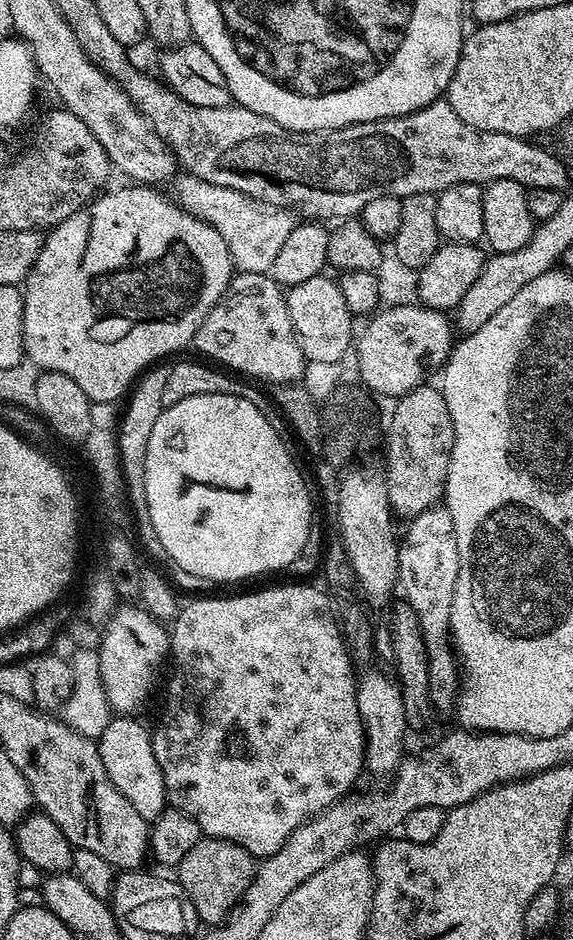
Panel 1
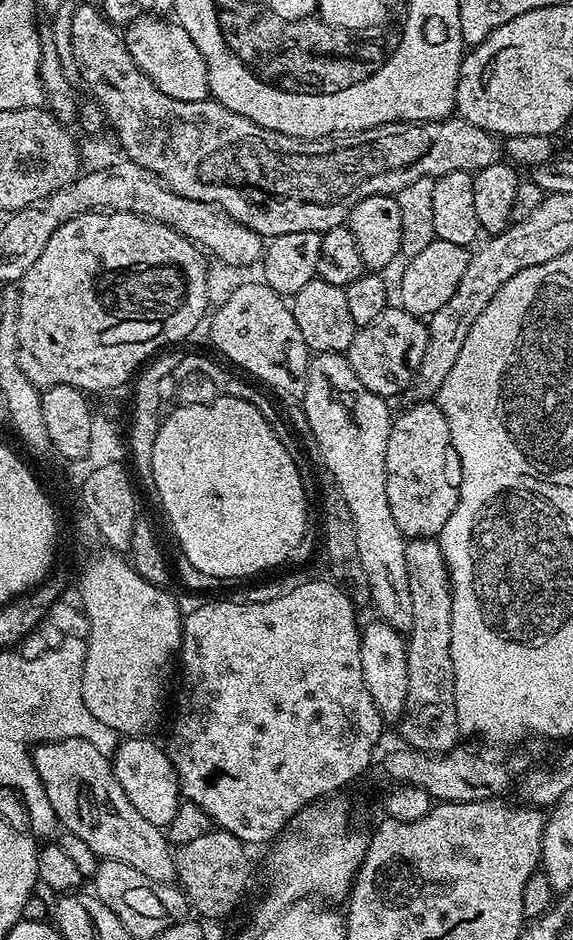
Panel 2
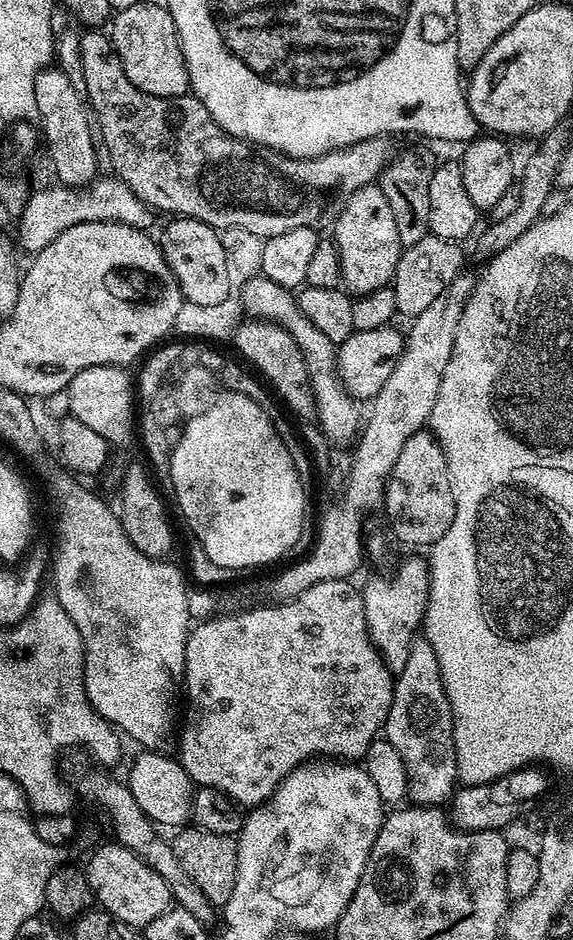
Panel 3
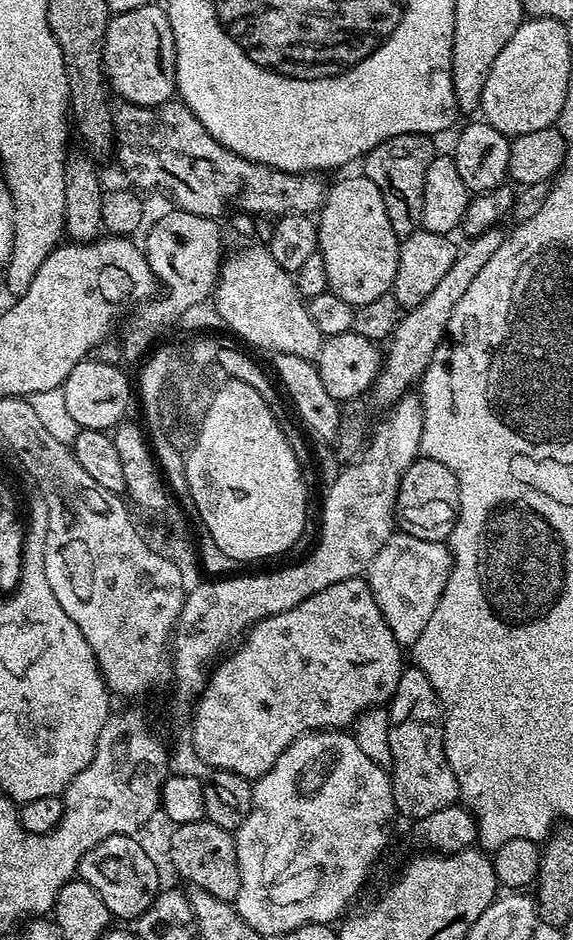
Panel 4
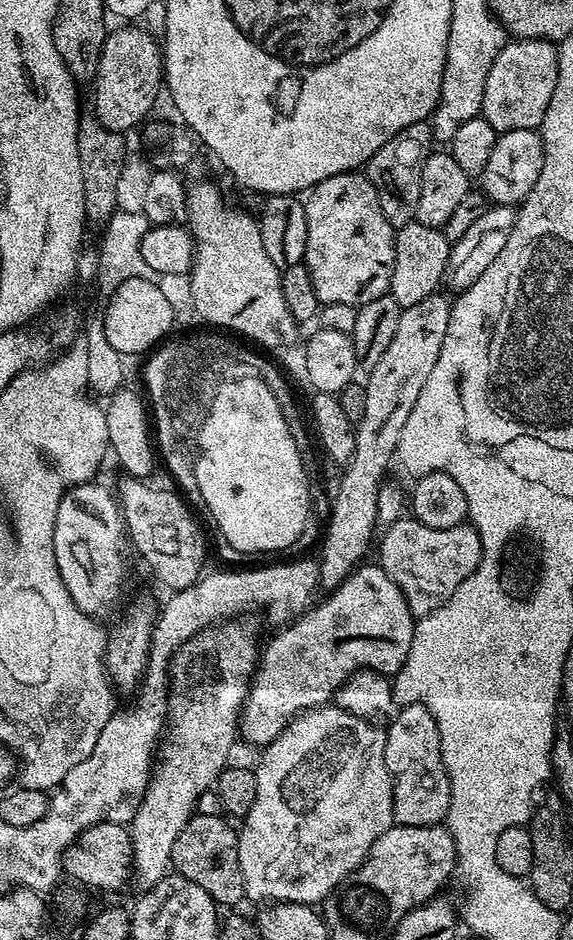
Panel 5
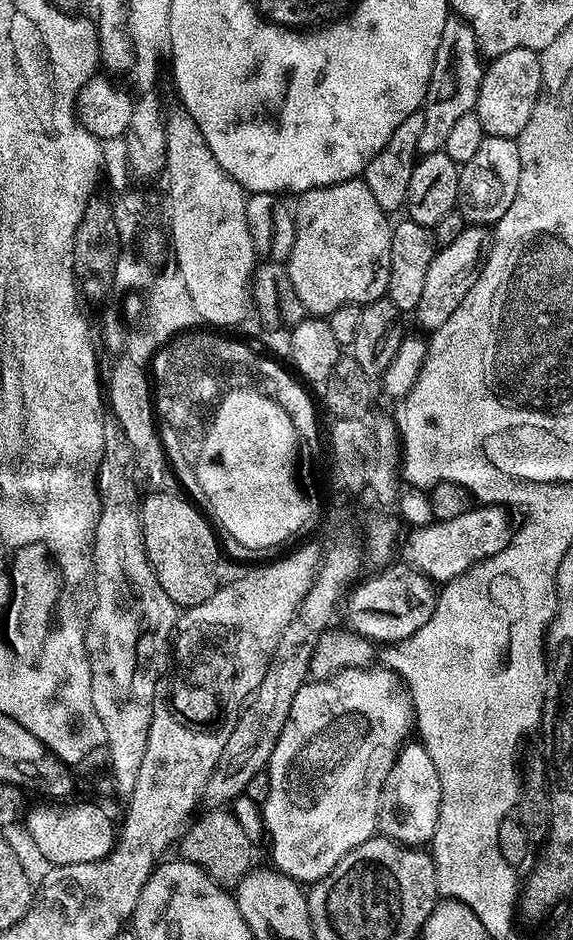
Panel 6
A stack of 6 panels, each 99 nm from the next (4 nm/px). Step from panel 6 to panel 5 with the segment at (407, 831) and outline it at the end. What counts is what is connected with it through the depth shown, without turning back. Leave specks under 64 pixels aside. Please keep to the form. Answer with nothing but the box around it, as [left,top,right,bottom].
[386,704,452,826]

